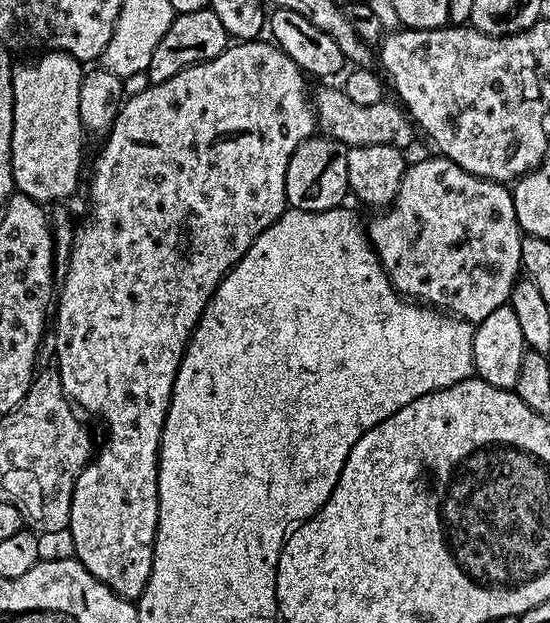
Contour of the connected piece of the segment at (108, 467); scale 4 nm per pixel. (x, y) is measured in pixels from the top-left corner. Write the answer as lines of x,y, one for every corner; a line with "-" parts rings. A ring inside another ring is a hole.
240,41
235,45
229,45
218,57
214,57
205,63
195,63
192,67
182,69
182,73
170,77
170,81
151,84
142,93
129,95
123,100
122,106
119,108
116,115
116,120
113,122
111,130
108,131
106,138
103,140
103,142
105,141
104,148
101,149
100,156
97,157
96,164
92,167
92,184
88,187
88,199
92,204
88,207
88,220
82,225
80,223
79,226
75,228
72,252
69,257
69,269
68,272
65,273
62,286
60,287
62,288
61,291
60,288
58,291
58,302
54,307
54,327
56,323
56,331
54,331
55,366
64,374
64,385
68,388
69,394
74,395
75,400
79,400
79,405
84,403
87,404
88,408
92,408
94,411
103,411
109,420
109,426
112,426
112,442
105,448
100,447
95,454
95,458
85,465
82,469
82,473
76,478
76,484
72,490
72,500
70,501
70,521
68,522
67,531
74,537
75,558
79,559
81,565
83,565
93,577
105,583
111,591
118,593
124,599
131,599
133,601
139,600
140,595
146,589
148,578
152,572
152,554
154,553
154,545
156,544
156,526
158,525
158,517
160,516
158,485
156,484
158,461
160,460
160,438
162,437
162,429
164,428
164,418
166,417
168,406
172,400
172,386
176,380
180,358
184,355
184,349
187,347
188,342
192,340
196,322
202,317
206,305
212,300
212,295
218,289
220,282
228,276
228,272
232,270
232,266
244,256
246,249
250,249
250,245
254,245
254,241
257,237
266,229
270,229
270,225
274,225
278,221
278,217
282,217
282,213
288,207
288,198
286,197
286,165
290,165
290,157
294,153
294,149
298,149
298,145
302,141
306,141
310,138
317,130
316,112
313,104
310,102
310,87
308,91
309,80
306,78
304,72
300,70
299,65
296,64
283,49
277,47
275,42
264,42
265,41

